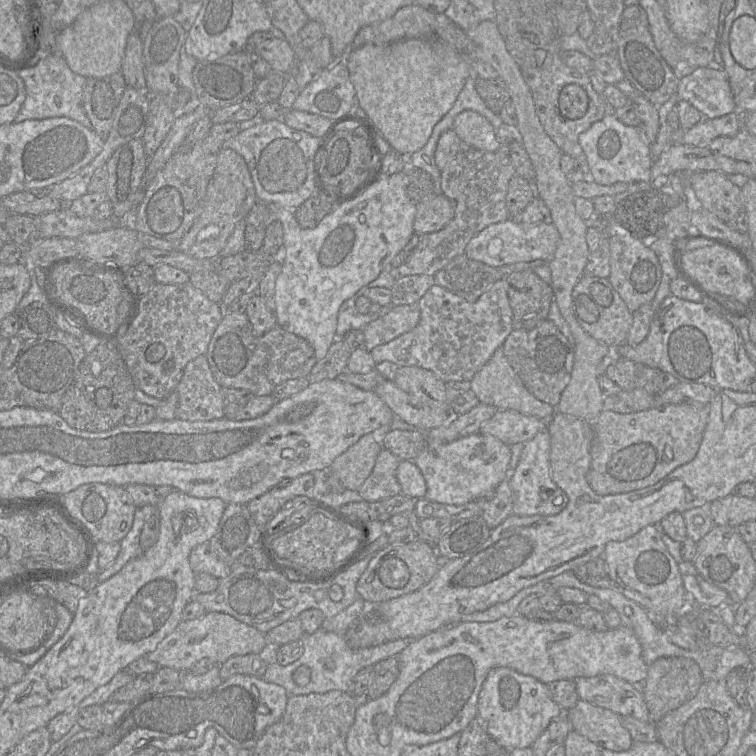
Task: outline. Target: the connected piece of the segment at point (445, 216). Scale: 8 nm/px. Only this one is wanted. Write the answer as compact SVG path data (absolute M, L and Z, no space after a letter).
M444 195L425 197L416 204L414 234L422 235L437 232L454 217L453 203Z

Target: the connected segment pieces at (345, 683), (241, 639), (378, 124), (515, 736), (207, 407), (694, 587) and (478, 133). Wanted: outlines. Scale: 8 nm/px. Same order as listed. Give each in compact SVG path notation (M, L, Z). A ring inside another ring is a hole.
M323 627L311 635L305 635L301 640L304 652L297 661L286 666L280 665L278 662L271 662L262 677L264 681L284 687L289 695L327 693L329 691L352 693L354 678L362 669L372 667L386 658L399 656L413 641L407 638L397 639L373 647L353 649L348 645L344 635L325 630ZM300 666L310 668L310 681L303 686L297 685L293 680L293 673Z
M207 612L202 618L180 621L176 629L167 635L155 650L143 657L155 662L159 667L173 668L181 673L187 673L203 658L209 658L217 665L221 665L234 656L260 654L268 644L266 634L229 614Z
M434 38L405 39L383 46L365 45L348 52L346 65L356 93L356 108L363 112L378 132L403 156L421 150L429 141L434 127L453 107L470 76L470 64L448 44Z
M507 667L494 668L488 673L478 697L478 717L486 724L491 738L507 751L532 747L549 724L565 712L554 702L546 684Z
M205 355L187 364L174 391L179 397L176 419L209 421L225 417L222 387L215 380Z
M665 533L661 534L662 540L678 564L685 591L688 594L688 601L699 608L718 609L723 605L731 605L729 594L707 582L696 570L693 563L683 561L680 554L680 544L674 541Z
M465 110L458 114L452 130L463 142L477 149L489 152L501 149L495 134L496 129L475 111Z

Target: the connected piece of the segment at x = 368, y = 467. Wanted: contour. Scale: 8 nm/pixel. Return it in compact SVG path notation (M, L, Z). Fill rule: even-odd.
M366 434L339 455L329 470L347 490L358 492L370 476L382 449L379 434Z

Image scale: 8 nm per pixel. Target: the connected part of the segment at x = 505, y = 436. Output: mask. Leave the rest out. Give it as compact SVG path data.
M498 410L491 419L481 425L479 433L492 435L512 446L518 443L524 444L545 428L547 428L546 420L515 410Z

